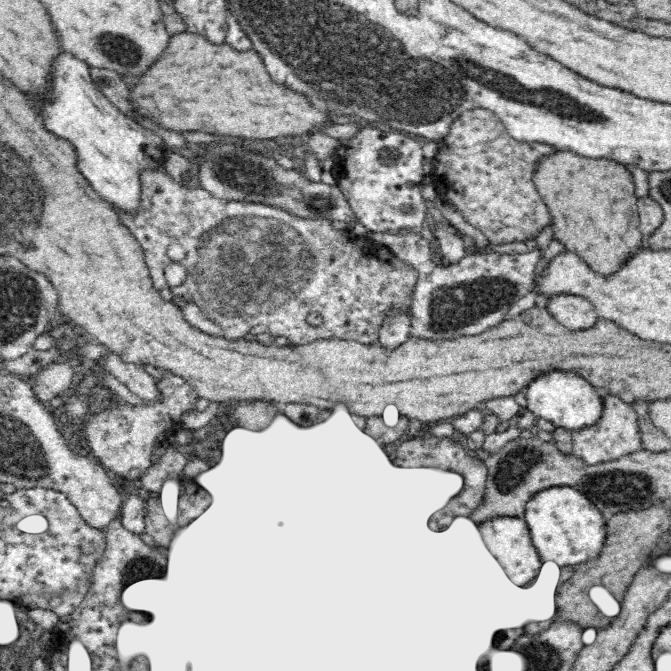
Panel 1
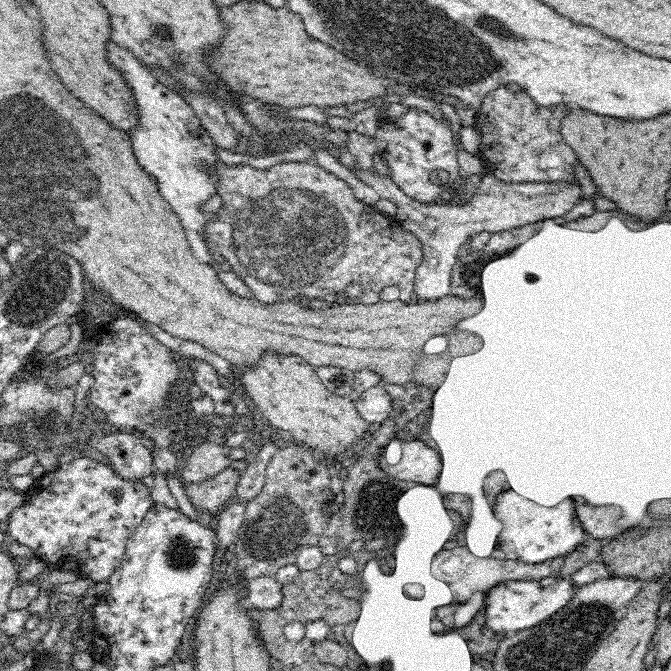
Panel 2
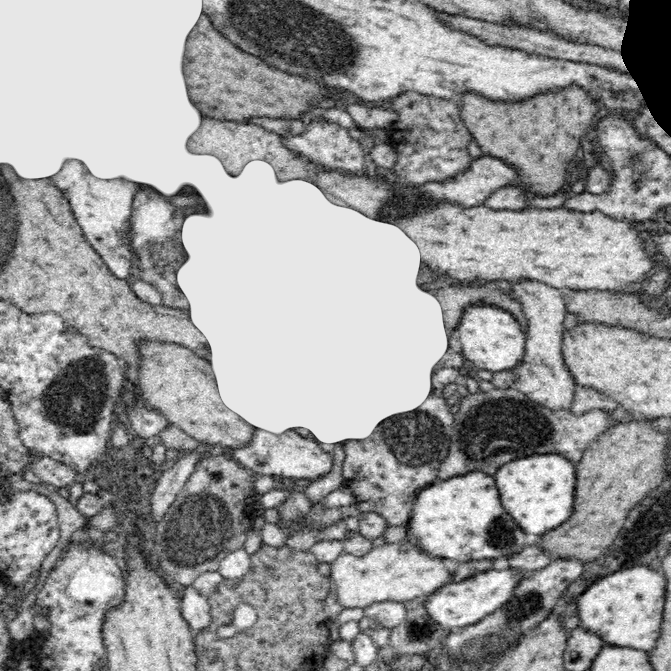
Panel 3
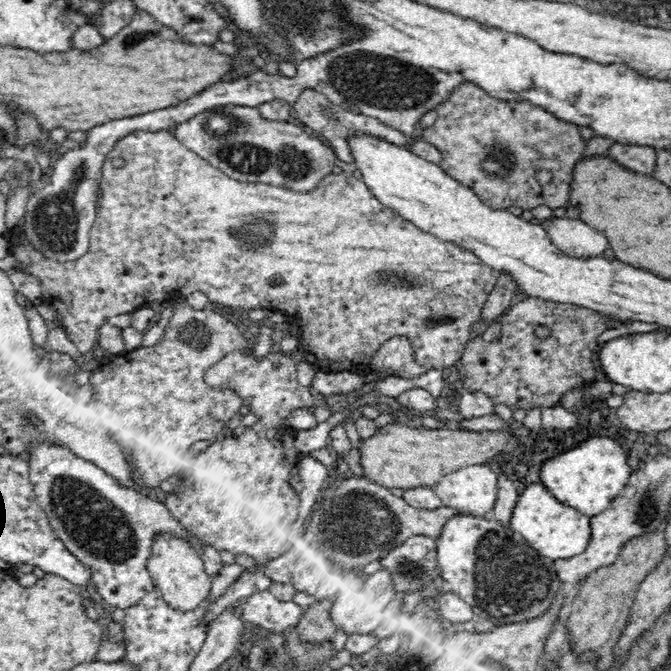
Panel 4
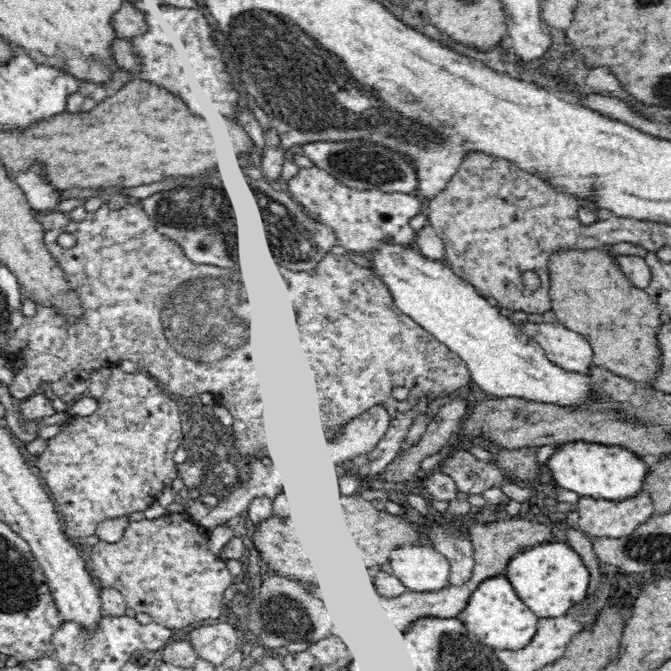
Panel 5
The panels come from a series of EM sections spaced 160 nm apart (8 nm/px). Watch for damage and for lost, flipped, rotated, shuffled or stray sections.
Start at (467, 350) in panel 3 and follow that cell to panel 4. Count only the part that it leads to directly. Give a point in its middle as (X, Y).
(651, 362)

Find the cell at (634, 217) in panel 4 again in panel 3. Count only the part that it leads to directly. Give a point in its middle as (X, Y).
(540, 134)

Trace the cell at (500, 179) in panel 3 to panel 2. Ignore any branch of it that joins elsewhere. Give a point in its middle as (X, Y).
(497, 207)

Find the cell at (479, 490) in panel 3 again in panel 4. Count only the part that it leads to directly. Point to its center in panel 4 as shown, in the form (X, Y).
(554, 529)

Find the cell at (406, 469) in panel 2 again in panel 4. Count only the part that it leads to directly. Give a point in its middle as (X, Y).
(471, 490)

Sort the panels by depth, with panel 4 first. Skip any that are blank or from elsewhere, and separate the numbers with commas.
4, 5, 1, 2, 3

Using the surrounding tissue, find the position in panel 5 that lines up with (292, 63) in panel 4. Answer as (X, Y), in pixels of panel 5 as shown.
(286, 141)

